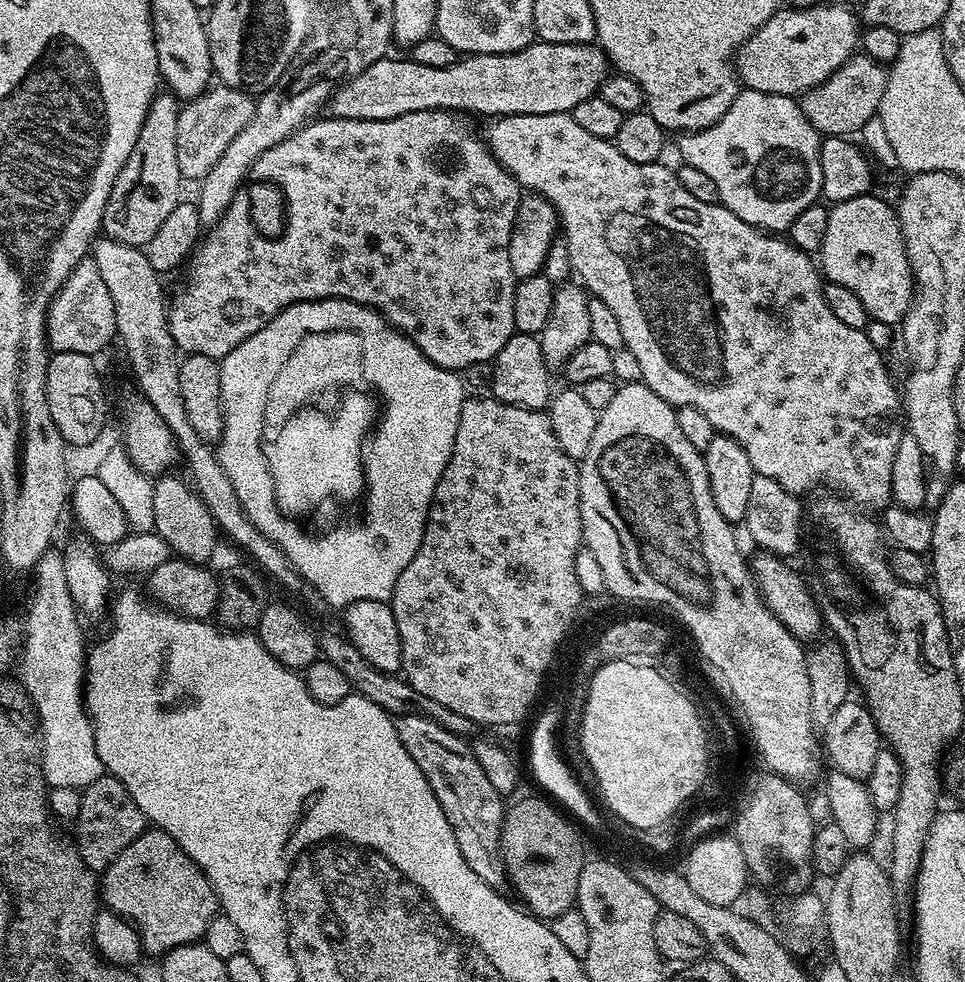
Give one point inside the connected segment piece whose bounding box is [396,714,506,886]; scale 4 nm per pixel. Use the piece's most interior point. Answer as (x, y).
(475, 810)

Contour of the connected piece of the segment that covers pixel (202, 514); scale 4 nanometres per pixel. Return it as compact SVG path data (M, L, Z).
M168 474L161 475L153 483L154 530L172 547L179 559L207 565L208 559L216 552L218 529L214 518L187 479L171 480L170 477Z

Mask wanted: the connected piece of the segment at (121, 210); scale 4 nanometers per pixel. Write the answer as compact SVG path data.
M164 90L152 97L142 130L138 130L138 142L134 142L130 158L126 158L122 170L118 170L118 178L104 207L102 232L105 237L130 245L148 244L170 210L181 204L182 177L176 149L179 113L178 101L171 92Z

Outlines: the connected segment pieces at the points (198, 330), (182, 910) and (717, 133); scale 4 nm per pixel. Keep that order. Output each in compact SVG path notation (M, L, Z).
M418 110L410 114L402 114L398 118L386 118L385 120L337 120L335 118L327 118L328 120L313 119L311 122L299 128L292 136L287 136L282 142L278 142L278 146L270 146L270 150L266 150L266 154L262 154L258 158L258 162L254 162L254 166L248 172L247 183L251 184L269 184L272 188L277 188L280 192L247 192L241 190L234 194L234 200L230 202L228 208L222 214L222 218L218 223L211 225L207 229L206 235L196 245L190 259L187 261L188 281L184 284L184 292L180 292L176 296L176 301L171 301L170 307L167 309L168 335L172 342L176 345L181 353L191 354L197 352L206 358L217 362L223 360L226 354L230 354L230 350L234 350L234 346L238 346L246 338L250 338L258 330L262 330L262 326L266 326L275 318L284 308L289 308L291 304L298 302L310 302L311 300L353 300L356 304L365 304L368 308L373 308L380 313L392 327L397 328L403 336L409 336L416 345L418 350L422 350L422 354L426 354L426 358L430 362L434 362L438 368L450 368L453 370L461 370L460 368L472 368L475 364L487 365L495 360L498 350L502 350L502 346L506 346L506 342L516 332L514 326L514 294L516 293L516 285L518 278L514 274L514 270L510 266L510 234L512 227L516 221L516 211L520 205L520 197L522 189L519 182L514 179L508 172L507 168L503 168L496 159L493 158L492 152L488 149L487 143L479 135L472 133L472 128L467 124L463 115L451 112L449 110Z
M152 826L134 838L98 880L103 907L124 917L140 933L143 951L155 958L183 944L197 943L206 926L218 914L218 901L202 870L158 827Z
M744 88L714 126L679 137L679 159L709 176L718 186L719 203L742 222L784 234L806 206L821 199L821 139L793 97Z

